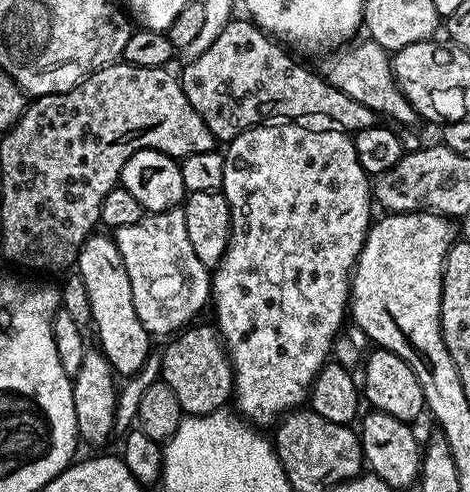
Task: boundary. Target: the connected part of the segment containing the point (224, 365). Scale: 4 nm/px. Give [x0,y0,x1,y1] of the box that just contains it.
[160,325,234,416]

